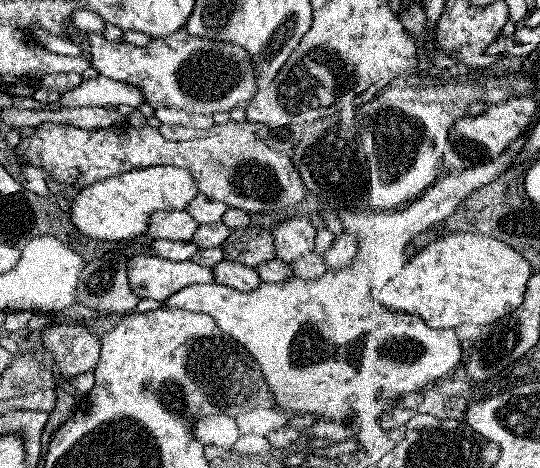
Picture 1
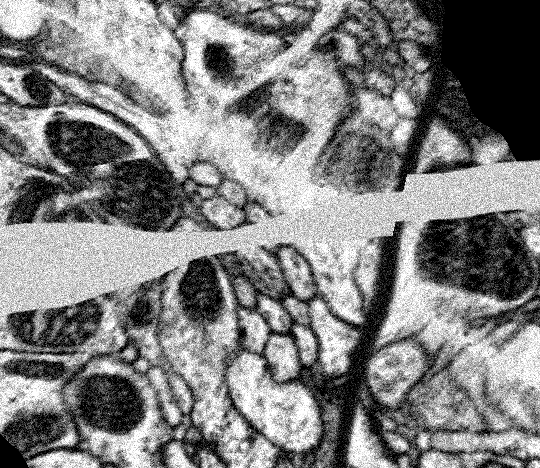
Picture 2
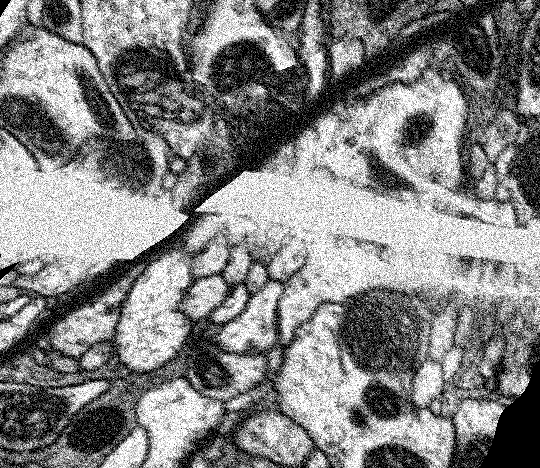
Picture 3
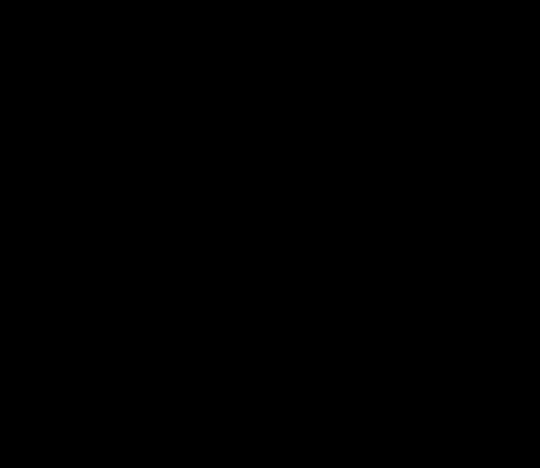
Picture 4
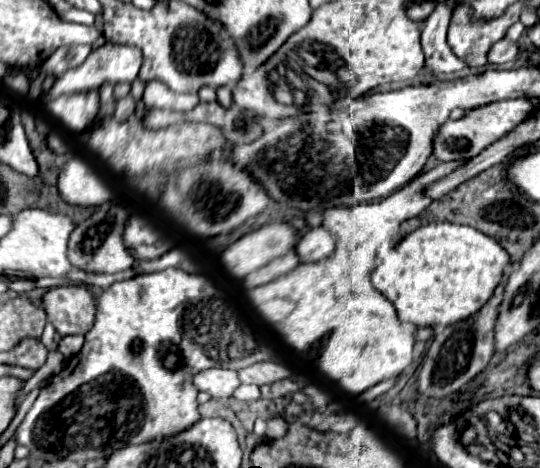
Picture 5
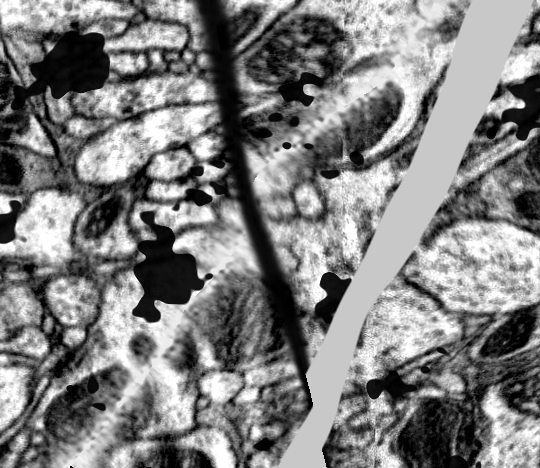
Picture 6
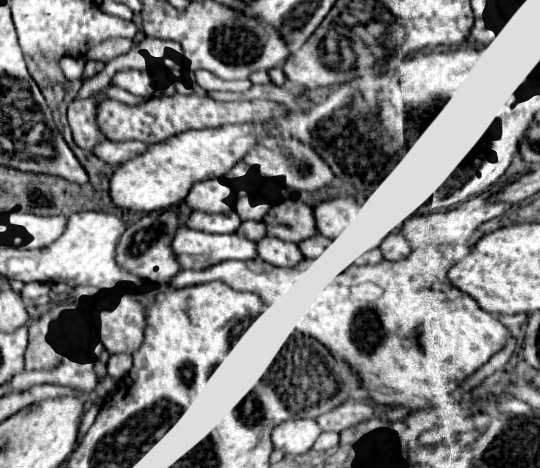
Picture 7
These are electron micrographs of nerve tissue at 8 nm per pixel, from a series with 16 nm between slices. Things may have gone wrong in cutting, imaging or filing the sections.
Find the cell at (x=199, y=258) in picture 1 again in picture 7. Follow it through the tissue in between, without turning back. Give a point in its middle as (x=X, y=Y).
(x=254, y=231)

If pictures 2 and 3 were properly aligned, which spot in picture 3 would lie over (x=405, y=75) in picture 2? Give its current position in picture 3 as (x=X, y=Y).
(x=474, y=354)

